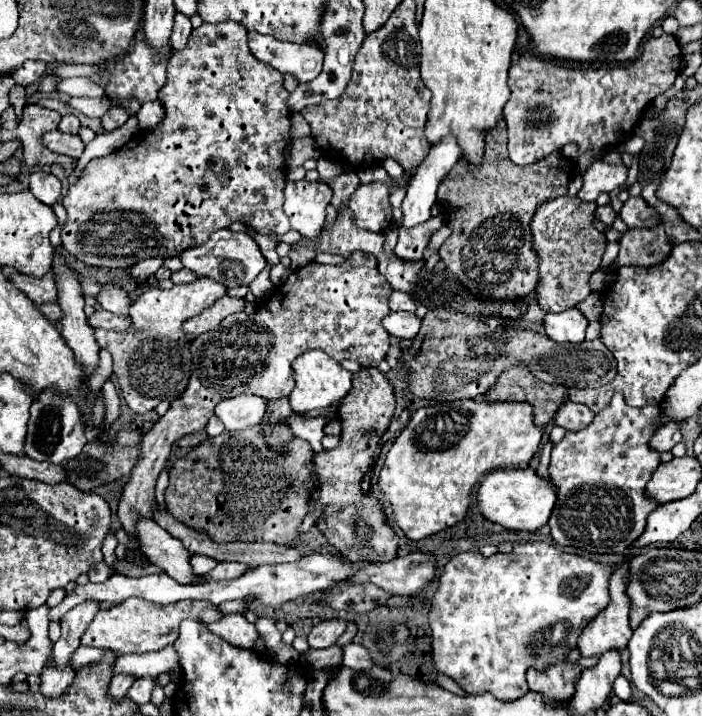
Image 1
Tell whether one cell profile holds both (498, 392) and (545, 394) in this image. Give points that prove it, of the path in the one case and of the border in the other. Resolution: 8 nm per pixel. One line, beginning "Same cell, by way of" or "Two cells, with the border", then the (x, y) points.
Same cell, by way of (519, 381)

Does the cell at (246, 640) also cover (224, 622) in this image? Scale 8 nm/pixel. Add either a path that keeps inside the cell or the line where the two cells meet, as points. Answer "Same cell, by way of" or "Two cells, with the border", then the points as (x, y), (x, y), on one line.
Same cell, by way of (237, 629)

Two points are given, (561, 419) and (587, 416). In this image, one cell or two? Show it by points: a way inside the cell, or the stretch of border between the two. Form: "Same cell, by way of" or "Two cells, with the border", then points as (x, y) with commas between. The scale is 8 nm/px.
Same cell, by way of (579, 406), (587, 414)

